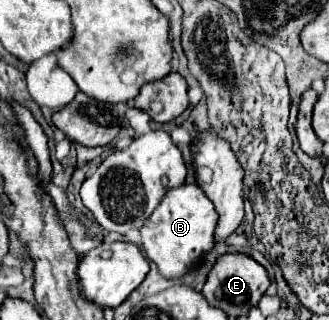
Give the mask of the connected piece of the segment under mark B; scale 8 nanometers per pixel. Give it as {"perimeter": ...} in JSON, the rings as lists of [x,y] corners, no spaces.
{"perimeter":[[[182,184],[164,194],[152,216],[142,226],[142,248],[146,256],[156,262],[166,278],[178,278],[186,274],[198,260],[208,254],[214,246],[218,214],[210,198],[200,190],[198,184]]]}

